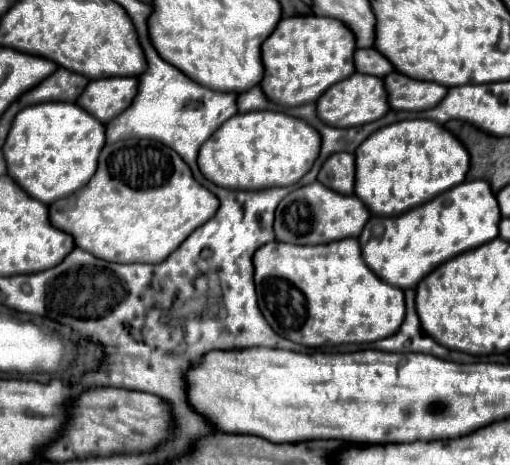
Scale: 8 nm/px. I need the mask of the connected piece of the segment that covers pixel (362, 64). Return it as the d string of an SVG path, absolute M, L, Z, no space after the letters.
M358 49L354 55L354 67L358 73L366 73L374 77L384 77L394 71L392 63L376 49Z

